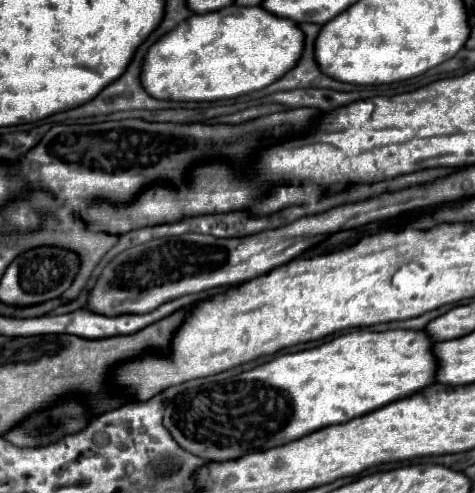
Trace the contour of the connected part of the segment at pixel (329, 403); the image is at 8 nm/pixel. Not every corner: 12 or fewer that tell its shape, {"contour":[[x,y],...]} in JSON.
{"contour":[[356,330],[172,398],[236,460],[434,382],[424,330]]}

